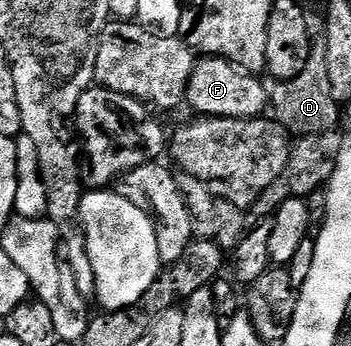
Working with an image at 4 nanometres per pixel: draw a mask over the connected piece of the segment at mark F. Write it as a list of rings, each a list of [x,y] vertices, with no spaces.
[[[200,58],[187,86],[186,106],[191,106],[196,116],[209,119],[253,119],[262,116],[269,107],[269,91],[267,87],[263,88],[259,79],[262,78],[256,72],[246,71],[227,59]]]

